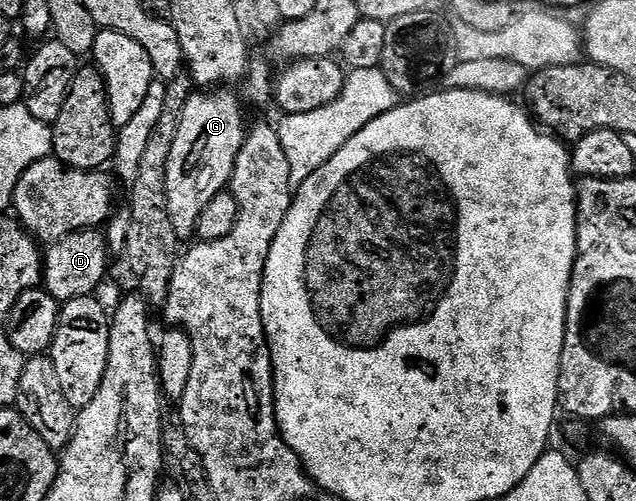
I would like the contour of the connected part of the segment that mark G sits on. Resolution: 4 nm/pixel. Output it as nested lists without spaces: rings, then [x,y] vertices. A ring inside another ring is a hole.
[[[210,89],[191,95],[172,141],[166,170],[166,200],[172,229],[182,241],[194,235],[204,205],[229,188],[236,157],[246,140],[248,127],[242,124],[242,103],[230,91],[233,90]]]

